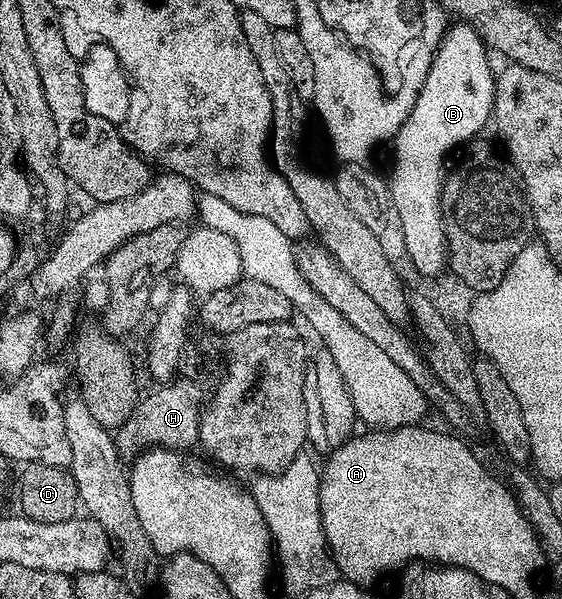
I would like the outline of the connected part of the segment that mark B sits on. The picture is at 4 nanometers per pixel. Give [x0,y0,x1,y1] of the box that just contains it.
[389,22,496,270]

